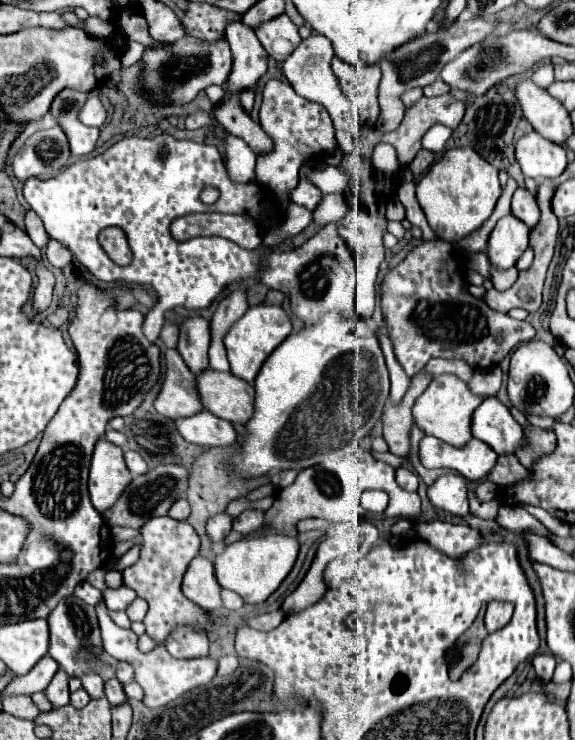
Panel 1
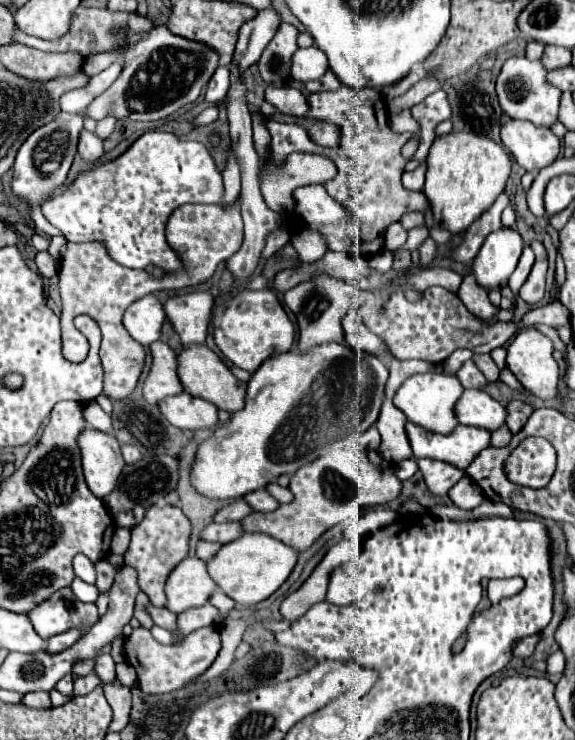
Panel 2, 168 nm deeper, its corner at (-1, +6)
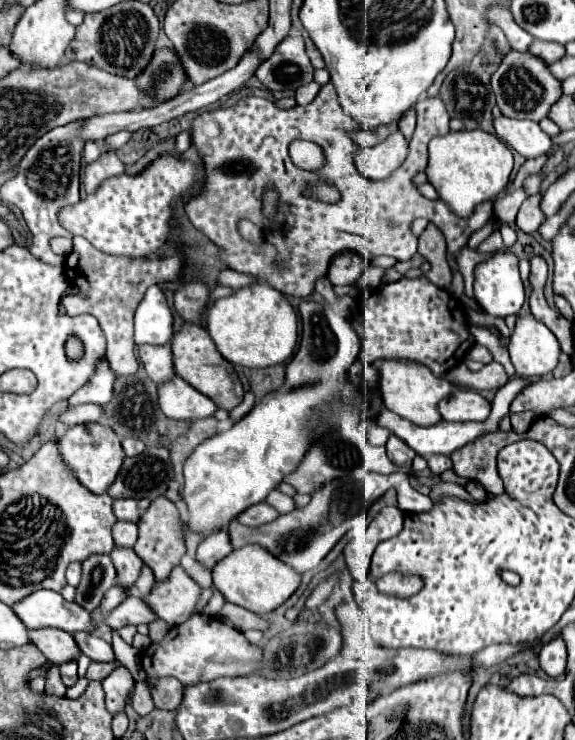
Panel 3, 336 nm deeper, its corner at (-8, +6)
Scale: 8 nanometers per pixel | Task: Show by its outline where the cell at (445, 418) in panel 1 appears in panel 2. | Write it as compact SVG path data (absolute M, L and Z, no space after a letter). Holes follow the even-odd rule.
M430 372L430 374L414 374L408 378L396 392L394 396L394 406L400 408L410 422L438 434L450 434L460 422L454 414L454 406L458 398L464 394L462 384L458 382L456 376L444 374L444 372Z

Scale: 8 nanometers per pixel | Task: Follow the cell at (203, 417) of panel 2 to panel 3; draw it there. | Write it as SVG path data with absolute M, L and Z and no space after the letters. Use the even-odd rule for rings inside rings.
M173 376L169 382L157 386L159 406L165 416L173 420L195 420L213 416L217 406L205 394L197 392L183 378Z

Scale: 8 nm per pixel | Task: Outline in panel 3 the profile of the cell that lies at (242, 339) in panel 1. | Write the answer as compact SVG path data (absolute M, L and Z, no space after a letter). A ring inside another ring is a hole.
M249 284L241 290L235 290L231 296L219 298L209 310L207 310L207 332L213 338L217 350L235 366L245 366L245 368L267 368L285 362L297 344L297 314L289 300L271 288L269 284Z

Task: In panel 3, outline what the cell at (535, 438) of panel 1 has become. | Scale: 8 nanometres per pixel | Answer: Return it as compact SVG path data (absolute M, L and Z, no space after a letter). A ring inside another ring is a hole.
M521 412L521 414L511 414L511 428L513 432L525 432L531 422L533 422L535 414L533 412Z

